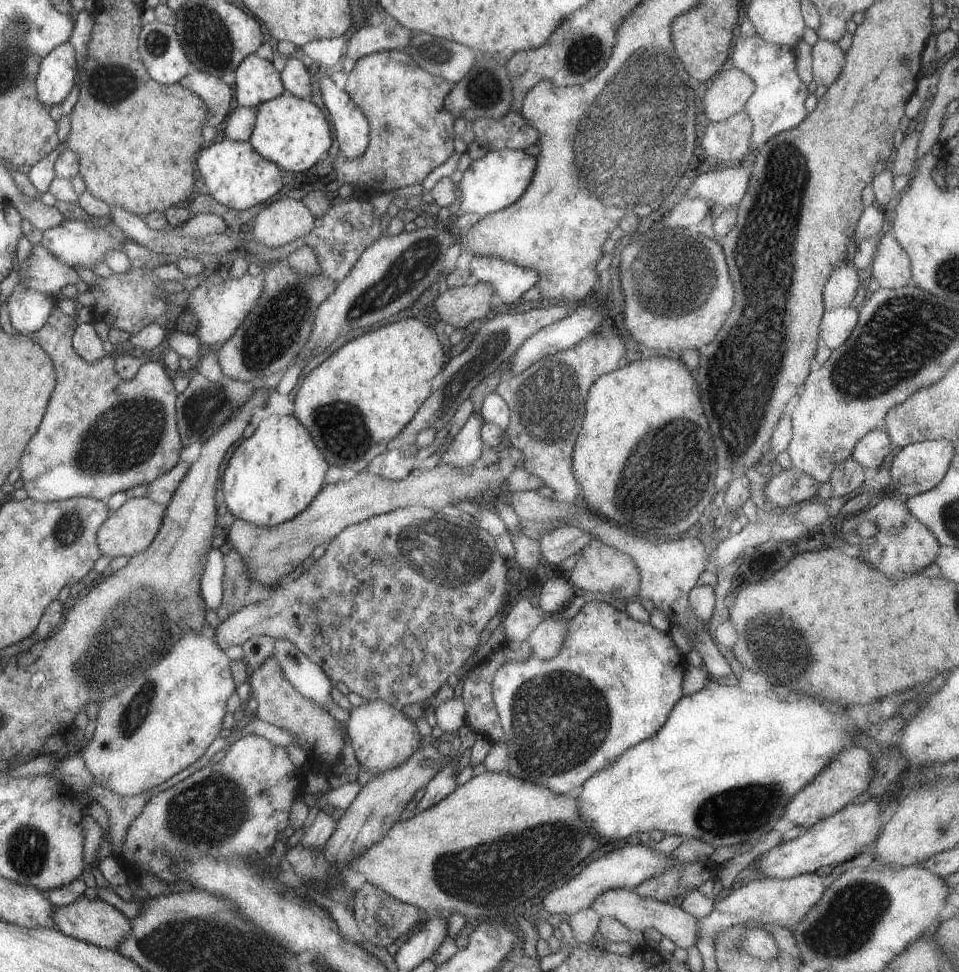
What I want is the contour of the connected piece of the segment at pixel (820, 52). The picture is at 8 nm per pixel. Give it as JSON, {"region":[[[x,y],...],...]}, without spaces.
{"region":[[[818,39],[811,47],[811,58],[813,82],[829,86],[843,68],[844,52],[836,42]]]}

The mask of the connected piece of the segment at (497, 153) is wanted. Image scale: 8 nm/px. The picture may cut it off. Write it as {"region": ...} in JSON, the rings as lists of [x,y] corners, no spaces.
{"region":[[[501,148],[487,151],[483,157],[471,160],[458,183],[459,213],[473,212],[482,217],[513,204],[527,190],[535,167],[536,157],[531,156],[526,149]]]}

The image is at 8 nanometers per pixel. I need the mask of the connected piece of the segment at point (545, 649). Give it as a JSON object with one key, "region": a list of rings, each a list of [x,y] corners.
{"region":[[[560,613],[546,616],[527,636],[529,656],[540,660],[554,658],[564,642],[568,620],[561,620]]]}

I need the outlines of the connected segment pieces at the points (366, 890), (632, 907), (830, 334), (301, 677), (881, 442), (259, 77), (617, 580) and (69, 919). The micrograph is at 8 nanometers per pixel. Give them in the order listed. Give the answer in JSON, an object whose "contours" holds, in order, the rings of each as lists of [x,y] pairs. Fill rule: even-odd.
{"contours":[[[[367,881],[362,884],[361,888],[355,890],[350,904],[363,938],[373,946],[383,948],[395,943],[401,934],[409,933],[422,914],[415,906],[405,904],[389,894],[385,894],[383,890],[379,890]]],[[[625,887],[620,889],[607,889],[602,892],[589,906],[600,916],[609,916],[617,919],[623,926],[635,932],[641,932],[645,928],[653,928],[661,936],[669,938],[674,946],[679,948],[689,948],[695,946],[695,938],[699,936],[697,930],[697,918],[691,914],[687,914],[680,906],[672,905],[672,902],[653,900],[653,898],[643,898],[637,896],[632,889]]],[[[853,306],[825,310],[818,326],[820,344],[831,351],[837,348],[851,334],[857,320],[858,312]]],[[[275,639],[273,642],[272,658],[279,666],[286,682],[305,699],[312,700],[321,708],[326,708],[328,714],[337,722],[348,720],[349,712],[343,711],[330,696],[332,690],[329,678],[309,661],[291,642]]],[[[871,430],[851,450],[850,458],[863,469],[881,468],[883,459],[893,449],[885,430]]],[[[248,55],[235,72],[235,102],[239,107],[257,107],[284,93],[280,74],[267,60]]],[[[592,539],[583,549],[576,554],[576,562],[568,580],[569,584],[578,591],[599,592],[609,594],[615,599],[627,601],[637,599],[639,574],[633,560],[623,552],[606,546],[599,540]]],[[[83,897],[78,898],[69,906],[55,907],[55,910],[53,910],[53,924],[53,927],[64,935],[88,942],[99,948],[114,951],[121,944],[121,940],[125,940],[129,936],[131,930],[130,919],[123,912],[103,902],[103,900],[87,900]]]]}

